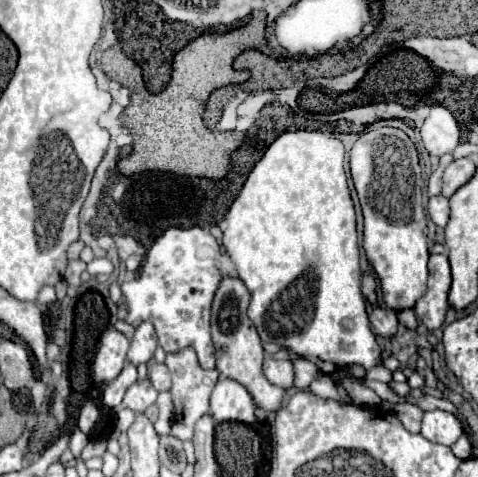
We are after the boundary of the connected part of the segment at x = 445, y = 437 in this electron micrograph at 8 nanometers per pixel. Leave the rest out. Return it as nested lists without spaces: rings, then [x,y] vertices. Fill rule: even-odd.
[[[432,410],[424,414],[422,420],[422,436],[434,444],[452,446],[462,436],[462,424],[444,410]]]

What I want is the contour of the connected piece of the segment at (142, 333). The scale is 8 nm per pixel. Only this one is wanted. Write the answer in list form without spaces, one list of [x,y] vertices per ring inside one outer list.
[[[142,322],[136,328],[136,334],[132,338],[132,346],[128,350],[128,360],[134,362],[136,366],[142,362],[148,362],[156,350],[156,346],[158,346],[158,340],[156,340],[154,326],[150,322]]]

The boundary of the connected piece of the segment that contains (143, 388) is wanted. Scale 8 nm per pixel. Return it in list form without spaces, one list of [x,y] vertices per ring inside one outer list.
[[[146,378],[146,380],[138,380],[136,384],[132,384],[128,390],[126,390],[126,396],[124,396],[124,406],[134,410],[136,414],[144,412],[150,404],[156,402],[156,396],[158,396],[158,390],[152,386],[152,382]]]

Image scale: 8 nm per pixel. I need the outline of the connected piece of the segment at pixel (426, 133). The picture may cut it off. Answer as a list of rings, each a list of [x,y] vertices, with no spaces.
[[[436,104],[430,108],[430,116],[424,120],[420,130],[422,142],[432,156],[448,154],[456,148],[460,130],[448,108]]]

